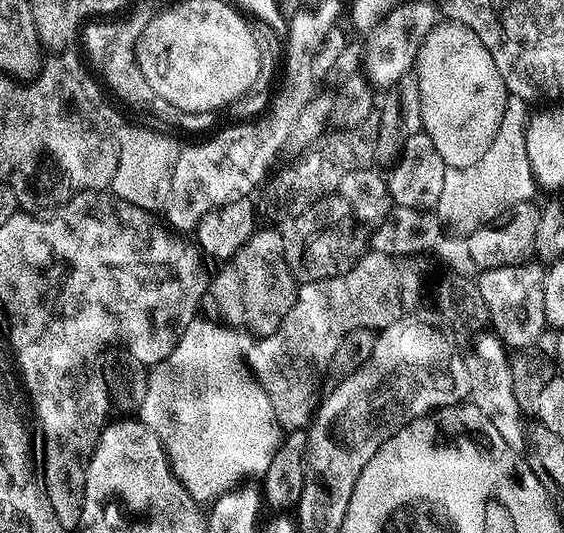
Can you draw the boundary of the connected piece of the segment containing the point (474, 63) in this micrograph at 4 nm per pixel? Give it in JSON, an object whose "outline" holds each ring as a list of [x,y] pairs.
{"outline":[[[449,18],[437,22],[421,42],[415,75],[419,90],[420,127],[435,142],[446,168],[475,166],[495,142],[507,103],[505,83],[495,67],[491,50],[479,42],[479,34]]]}

